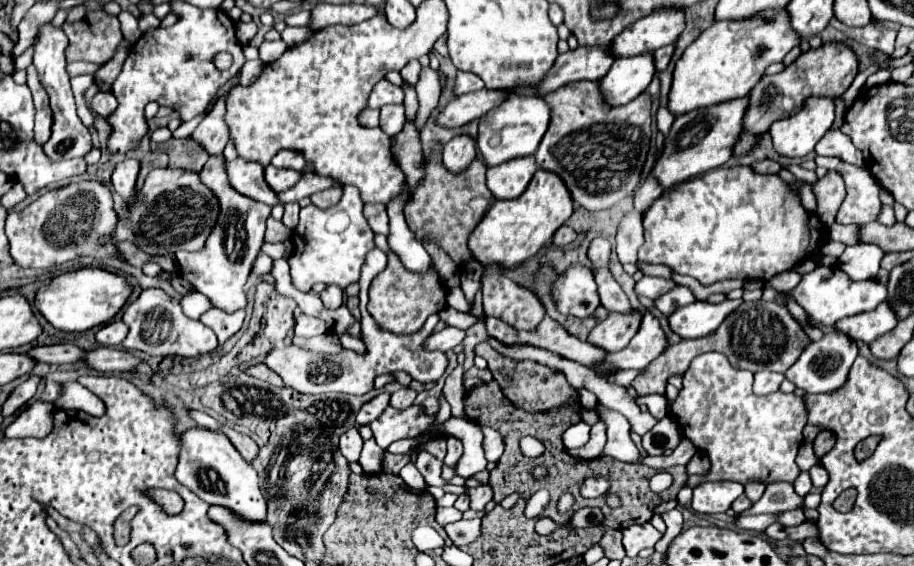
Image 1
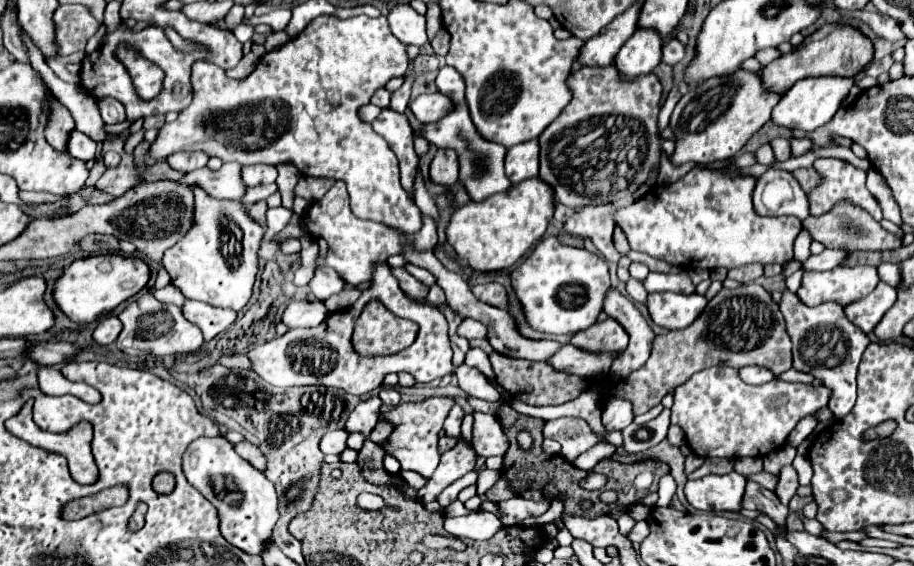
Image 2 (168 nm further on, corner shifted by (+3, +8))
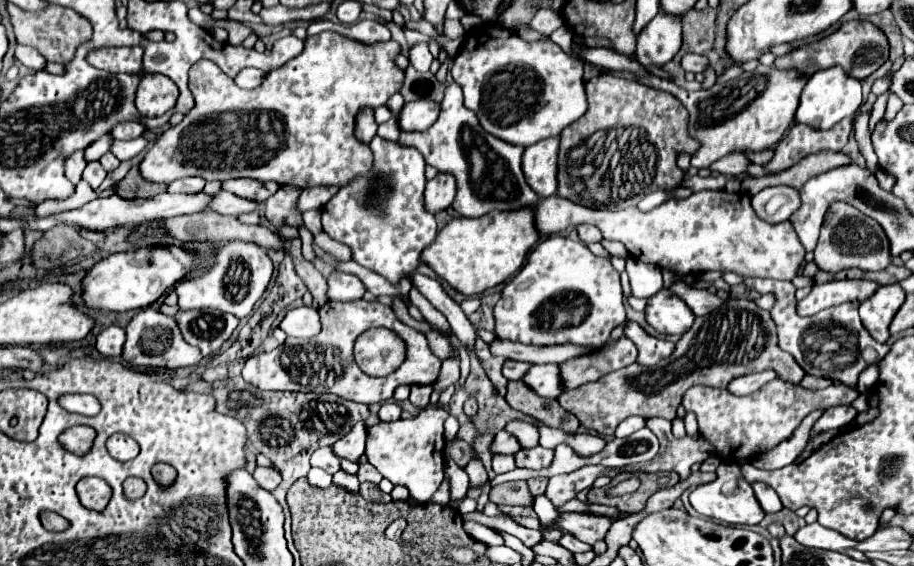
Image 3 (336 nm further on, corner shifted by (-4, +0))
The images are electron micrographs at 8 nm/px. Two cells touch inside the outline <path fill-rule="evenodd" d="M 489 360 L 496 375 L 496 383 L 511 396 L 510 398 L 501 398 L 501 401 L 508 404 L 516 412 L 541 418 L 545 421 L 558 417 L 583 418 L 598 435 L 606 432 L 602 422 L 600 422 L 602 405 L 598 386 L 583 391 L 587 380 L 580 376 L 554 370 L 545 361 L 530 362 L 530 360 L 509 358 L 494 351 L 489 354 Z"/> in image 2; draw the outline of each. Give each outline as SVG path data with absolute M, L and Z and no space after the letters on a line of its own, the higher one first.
M494 351L489 354L489 360L496 375L496 383L502 386L511 397L535 407L562 405L574 400L580 396L585 383L587 383L587 380L580 376L554 370L545 361L530 362L530 360L509 358Z
M595 386L588 389L588 391L581 391L580 396L562 405L535 407L513 397L501 398L501 401L508 404L516 412L541 418L545 421L557 419L558 417L583 418L594 432L601 435L606 432L606 429L600 422L600 408L602 407L600 399L598 386Z

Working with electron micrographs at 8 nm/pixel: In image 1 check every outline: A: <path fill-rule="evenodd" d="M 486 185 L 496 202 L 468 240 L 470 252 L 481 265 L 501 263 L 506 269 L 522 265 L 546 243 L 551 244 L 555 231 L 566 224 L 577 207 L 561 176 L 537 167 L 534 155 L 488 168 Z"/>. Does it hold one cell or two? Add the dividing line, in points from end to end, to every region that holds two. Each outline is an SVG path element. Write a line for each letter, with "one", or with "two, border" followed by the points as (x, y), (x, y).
A: two, border (538, 167), (526, 188), (519, 195), (511, 199), (498, 199), (496, 201)

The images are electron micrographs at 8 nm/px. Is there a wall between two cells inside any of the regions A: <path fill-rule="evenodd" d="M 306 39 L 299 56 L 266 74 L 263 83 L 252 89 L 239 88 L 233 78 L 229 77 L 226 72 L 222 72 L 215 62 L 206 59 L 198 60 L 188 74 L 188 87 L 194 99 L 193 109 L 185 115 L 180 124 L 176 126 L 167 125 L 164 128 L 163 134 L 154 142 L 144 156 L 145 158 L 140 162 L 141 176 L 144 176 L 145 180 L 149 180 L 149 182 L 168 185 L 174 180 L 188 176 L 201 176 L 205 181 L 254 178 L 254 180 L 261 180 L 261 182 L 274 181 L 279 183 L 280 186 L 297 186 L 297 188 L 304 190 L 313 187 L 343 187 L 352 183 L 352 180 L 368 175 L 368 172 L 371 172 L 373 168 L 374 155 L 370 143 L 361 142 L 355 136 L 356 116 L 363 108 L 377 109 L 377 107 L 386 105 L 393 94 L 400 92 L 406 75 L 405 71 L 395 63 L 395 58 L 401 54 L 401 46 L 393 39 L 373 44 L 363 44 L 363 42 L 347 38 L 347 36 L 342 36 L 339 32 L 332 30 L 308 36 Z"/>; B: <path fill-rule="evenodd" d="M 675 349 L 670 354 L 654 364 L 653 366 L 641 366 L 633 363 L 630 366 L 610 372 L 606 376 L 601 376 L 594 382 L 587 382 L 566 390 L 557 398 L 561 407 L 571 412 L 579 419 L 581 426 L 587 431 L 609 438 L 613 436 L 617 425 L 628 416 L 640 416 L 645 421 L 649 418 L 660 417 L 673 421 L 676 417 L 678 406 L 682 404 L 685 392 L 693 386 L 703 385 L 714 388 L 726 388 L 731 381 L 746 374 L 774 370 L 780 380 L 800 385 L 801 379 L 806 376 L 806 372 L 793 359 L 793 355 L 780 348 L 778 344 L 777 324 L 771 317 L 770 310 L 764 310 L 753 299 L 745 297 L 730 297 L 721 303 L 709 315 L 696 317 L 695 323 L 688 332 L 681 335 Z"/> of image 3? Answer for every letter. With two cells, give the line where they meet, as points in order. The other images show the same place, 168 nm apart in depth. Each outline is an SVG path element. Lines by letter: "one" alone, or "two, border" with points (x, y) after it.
A: one
B: one

